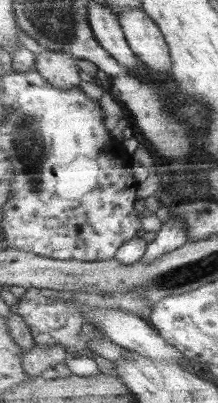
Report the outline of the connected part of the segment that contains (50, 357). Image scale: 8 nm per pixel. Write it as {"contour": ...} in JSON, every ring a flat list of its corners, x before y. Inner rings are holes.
{"contour":[[34,342,31,351,24,352,24,370,31,378,43,376,44,371,57,367,57,363,66,363,70,353,58,343,52,349,40,347]]}

